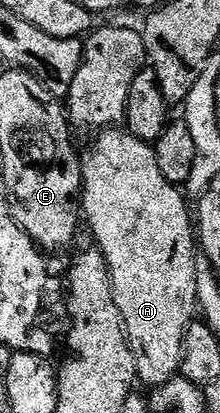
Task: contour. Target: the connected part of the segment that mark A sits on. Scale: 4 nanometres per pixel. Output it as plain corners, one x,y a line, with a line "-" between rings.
107,128
97,135
98,138
90,146
86,159
80,162
80,210
84,215
84,222
90,225
94,233
96,249
104,256
104,260
110,269
110,283
116,300
116,308
120,308
120,316
124,320
126,335
130,341
130,347
136,360
138,369
138,382
141,385
157,388
166,382
172,381
182,369
182,349
184,348
184,336
190,323
195,321
198,310
198,293
196,292
196,260
199,251
196,249
196,222
192,217
192,210
186,207
187,195
179,187
164,180
164,172
160,172
160,160
156,160
156,152
153,145
136,136
132,136
122,128

